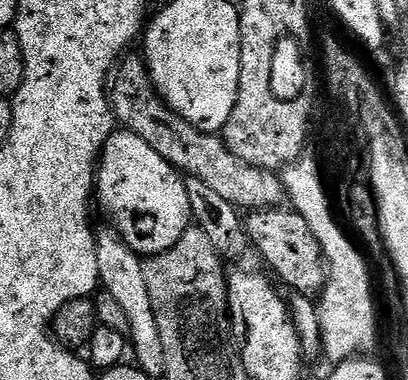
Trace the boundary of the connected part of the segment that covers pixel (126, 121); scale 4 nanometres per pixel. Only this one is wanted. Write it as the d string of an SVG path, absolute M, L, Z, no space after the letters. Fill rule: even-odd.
M125 55L115 65L110 76L110 83L107 85L108 102L112 105L112 114L115 123L121 129L138 134L146 146L158 150L166 162L170 162L177 172L185 177L193 176L198 182L206 182L206 186L212 187L221 198L226 198L237 210L267 210L279 208L285 203L286 193L284 181L271 168L251 168L246 162L242 162L235 154L224 145L223 139L215 132L203 132L198 130L186 118L182 118L170 106L164 103L164 99L156 93L152 87L152 80L148 76L148 66L144 62L143 55Z

